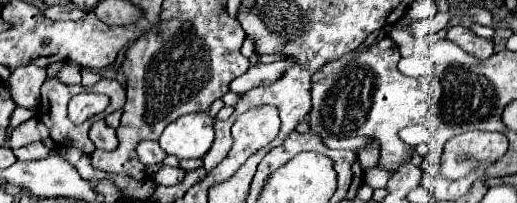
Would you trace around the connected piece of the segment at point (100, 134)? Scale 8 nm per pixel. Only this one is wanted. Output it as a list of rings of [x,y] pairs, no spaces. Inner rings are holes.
[[[104,119],[92,123],[90,141],[96,145],[96,149],[104,149],[104,151],[114,151],[118,147],[116,131],[112,127],[108,127]]]

